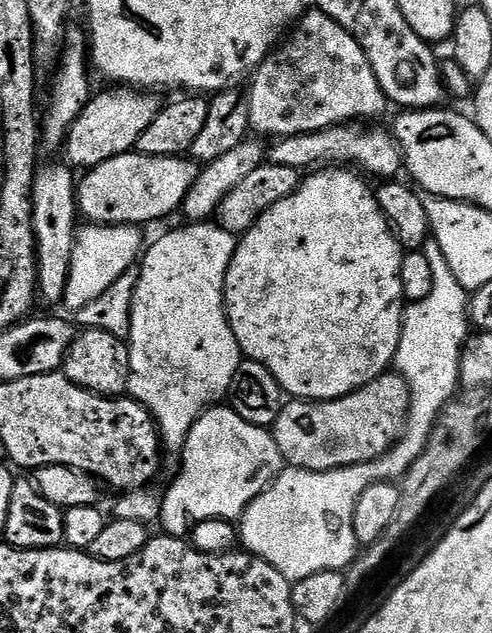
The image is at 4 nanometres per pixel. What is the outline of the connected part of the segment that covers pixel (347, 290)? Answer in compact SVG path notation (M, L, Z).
M321 167L310 172L287 199L279 199L237 242L231 267L225 280L225 314L231 331L239 343L242 354L255 363L263 363L280 383L290 398L303 401L334 401L346 397L380 377L394 364L401 338L401 315L407 304L401 282L403 246L380 209L374 190L364 185L356 172L348 173L345 167Z

